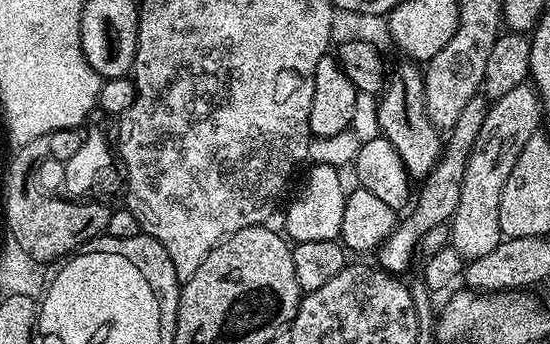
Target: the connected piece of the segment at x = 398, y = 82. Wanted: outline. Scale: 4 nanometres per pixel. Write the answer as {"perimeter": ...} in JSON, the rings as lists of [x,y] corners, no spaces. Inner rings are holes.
{"perimeter":[[[403,60],[400,66],[392,65],[387,75],[387,84],[382,94],[378,95],[379,130],[378,133],[397,148],[403,166],[412,179],[423,180],[437,164],[444,150],[441,131],[429,120],[425,108],[425,88],[423,70],[414,61]],[[407,94],[407,96],[403,96]]]}

